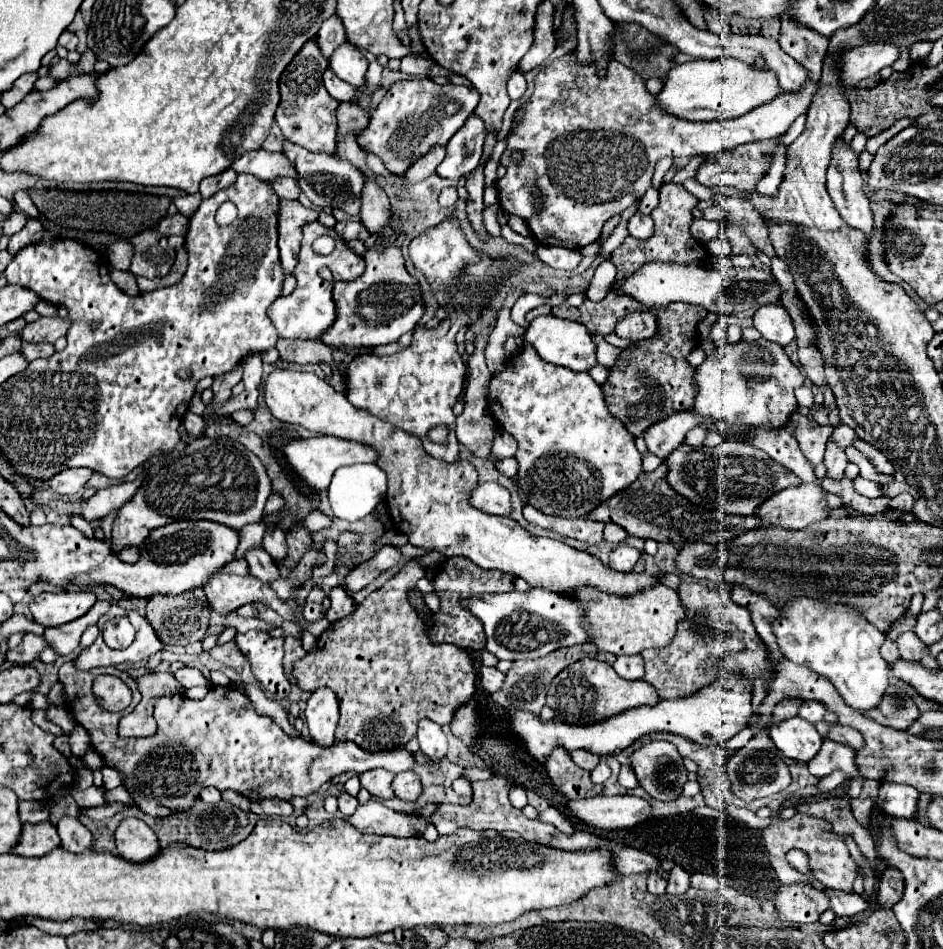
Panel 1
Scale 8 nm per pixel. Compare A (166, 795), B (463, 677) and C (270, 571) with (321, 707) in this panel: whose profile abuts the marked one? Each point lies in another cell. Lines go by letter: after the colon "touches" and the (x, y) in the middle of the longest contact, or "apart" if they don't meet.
A: touches (321, 745)
B: touches (337, 704)
C: apart

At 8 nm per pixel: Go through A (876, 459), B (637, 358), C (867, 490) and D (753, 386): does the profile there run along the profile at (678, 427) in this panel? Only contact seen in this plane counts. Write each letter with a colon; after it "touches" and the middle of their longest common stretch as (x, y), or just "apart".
A: apart
B: touches (666, 418)
C: apart
D: touches (699, 415)

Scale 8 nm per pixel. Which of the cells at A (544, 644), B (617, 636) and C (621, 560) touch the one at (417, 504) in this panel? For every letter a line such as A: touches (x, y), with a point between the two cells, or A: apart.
A: touches (549, 590)
B: touches (609, 593)
C: touches (617, 570)

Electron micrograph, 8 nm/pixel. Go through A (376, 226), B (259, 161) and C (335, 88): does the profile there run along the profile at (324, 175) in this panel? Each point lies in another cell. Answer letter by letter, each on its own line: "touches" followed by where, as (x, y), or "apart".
A: touches (361, 195)
B: touches (291, 162)
C: apart

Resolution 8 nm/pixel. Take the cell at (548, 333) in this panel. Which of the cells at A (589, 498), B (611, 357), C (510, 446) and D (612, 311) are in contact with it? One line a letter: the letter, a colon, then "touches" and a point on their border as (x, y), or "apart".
A: touches (550, 362)
B: touches (596, 350)
C: apart
D: touches (573, 320)

